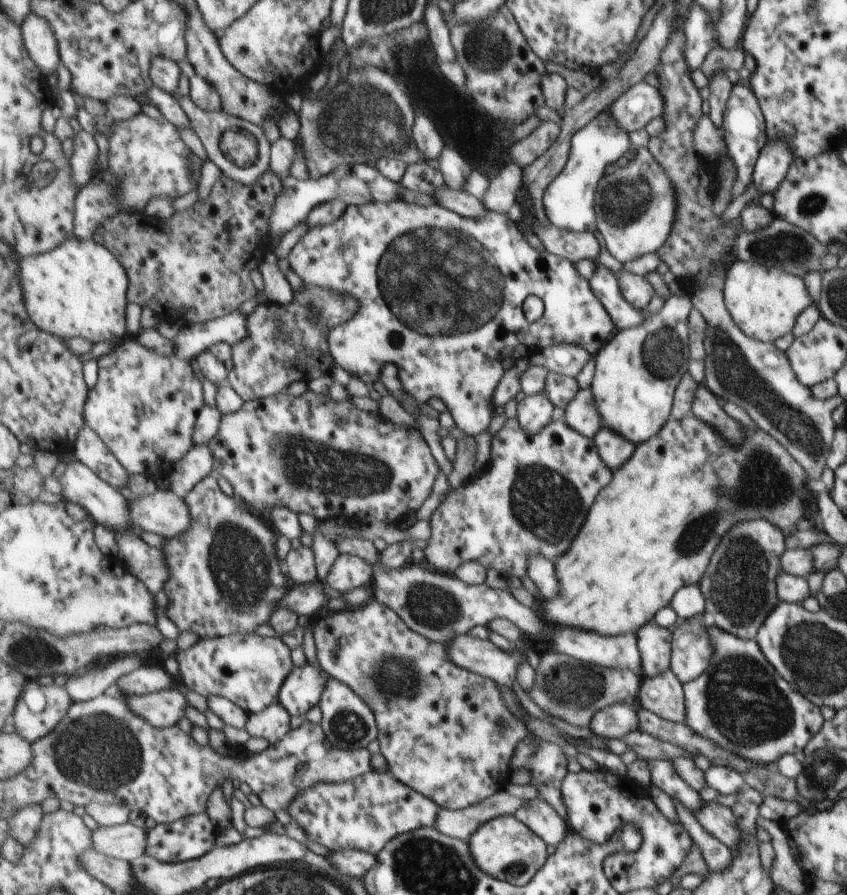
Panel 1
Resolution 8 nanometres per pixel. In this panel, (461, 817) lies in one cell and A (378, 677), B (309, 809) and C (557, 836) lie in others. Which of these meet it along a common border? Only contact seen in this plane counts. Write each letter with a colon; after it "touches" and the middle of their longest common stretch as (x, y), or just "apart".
A: touches (476, 803)
B: touches (437, 817)
C: touches (526, 803)

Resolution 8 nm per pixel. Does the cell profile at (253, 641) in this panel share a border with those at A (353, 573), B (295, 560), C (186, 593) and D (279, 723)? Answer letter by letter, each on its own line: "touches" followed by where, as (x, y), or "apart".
A: apart
B: apart
C: touches (226, 635)
D: touches (263, 709)

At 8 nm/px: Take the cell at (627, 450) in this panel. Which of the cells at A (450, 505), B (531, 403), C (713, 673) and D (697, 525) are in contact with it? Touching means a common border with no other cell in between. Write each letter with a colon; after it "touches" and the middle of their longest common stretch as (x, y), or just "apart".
A: touches (601, 455)
B: apart
C: apart
D: touches (628, 460)

